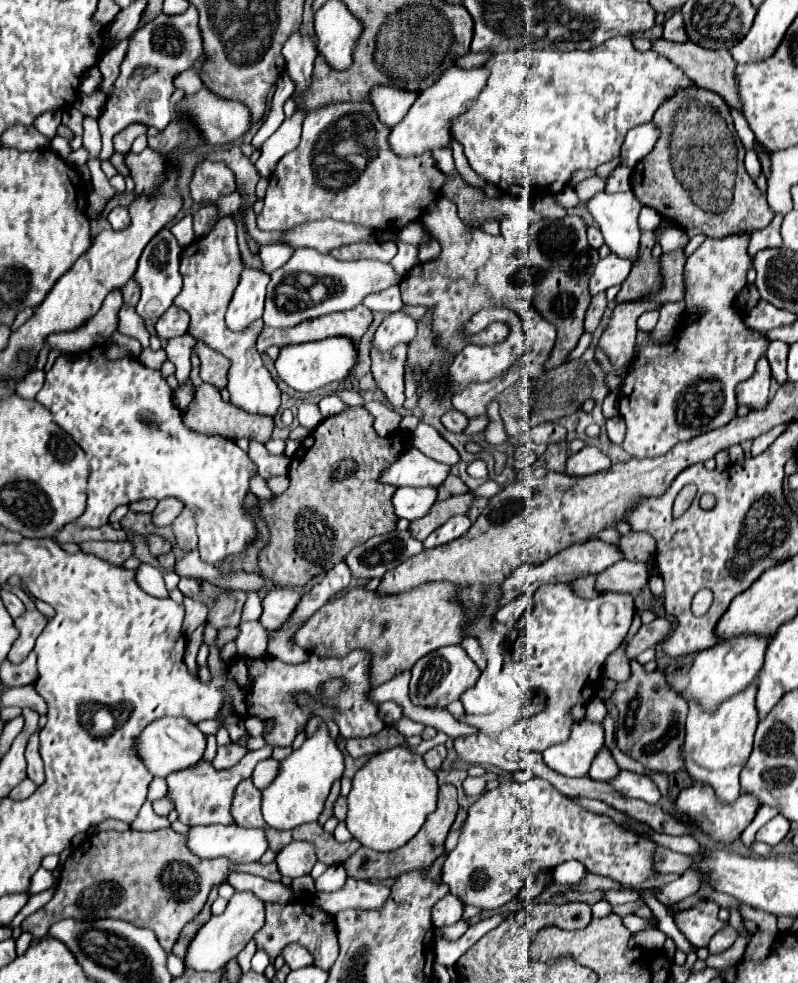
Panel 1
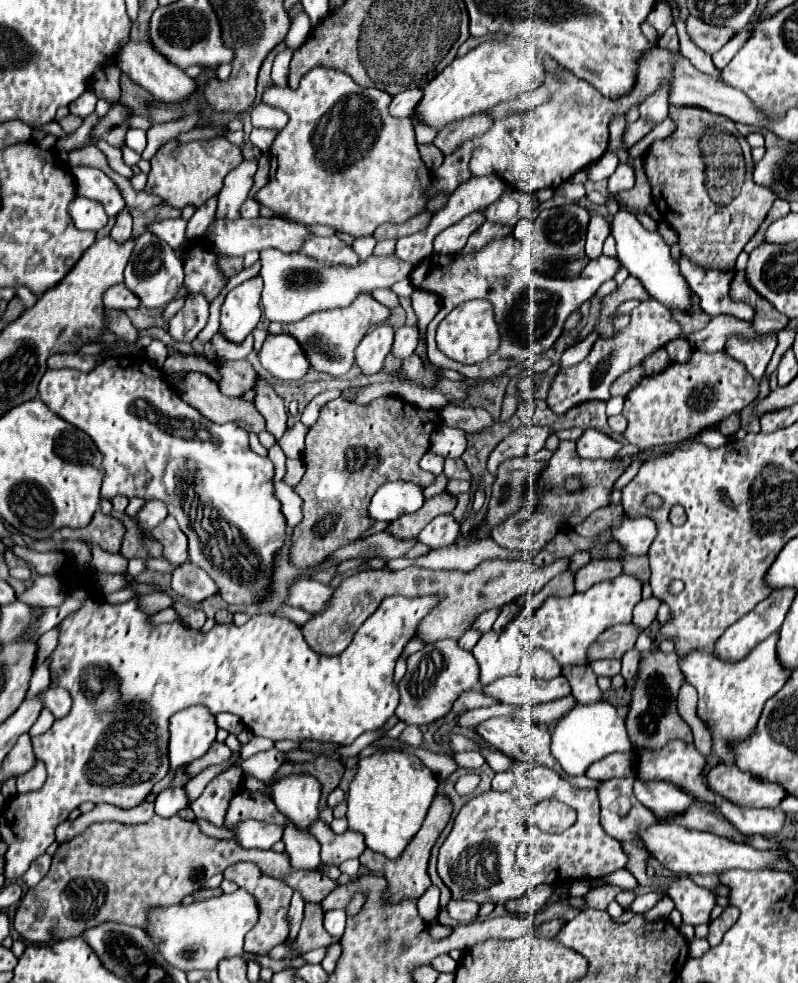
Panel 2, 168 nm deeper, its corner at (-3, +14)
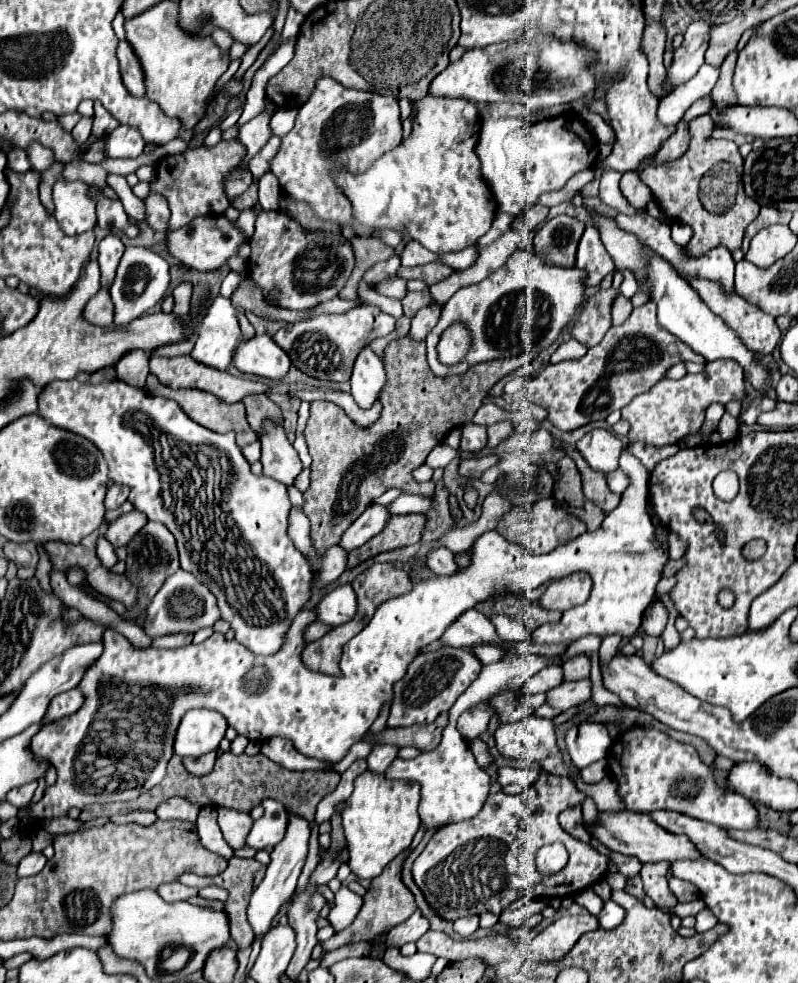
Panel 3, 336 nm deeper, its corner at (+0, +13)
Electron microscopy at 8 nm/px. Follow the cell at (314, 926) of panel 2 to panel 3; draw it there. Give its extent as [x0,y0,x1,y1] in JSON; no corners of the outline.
[323,851,415,951]

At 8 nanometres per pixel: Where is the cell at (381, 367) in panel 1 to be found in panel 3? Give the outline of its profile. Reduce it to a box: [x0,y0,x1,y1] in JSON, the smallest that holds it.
[409,303,443,341]

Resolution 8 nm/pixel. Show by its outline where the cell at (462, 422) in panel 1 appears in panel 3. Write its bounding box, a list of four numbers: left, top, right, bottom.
[461,425,487,453]

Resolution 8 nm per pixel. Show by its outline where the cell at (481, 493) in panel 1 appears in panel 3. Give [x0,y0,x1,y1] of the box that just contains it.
[387,495,433,515]

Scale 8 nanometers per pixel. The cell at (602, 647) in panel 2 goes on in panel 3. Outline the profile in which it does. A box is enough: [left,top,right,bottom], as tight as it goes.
[563,655,589,681]

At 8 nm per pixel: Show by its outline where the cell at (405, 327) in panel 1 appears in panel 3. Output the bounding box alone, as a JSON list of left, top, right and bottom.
[351,347,385,409]

